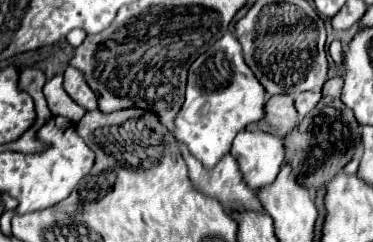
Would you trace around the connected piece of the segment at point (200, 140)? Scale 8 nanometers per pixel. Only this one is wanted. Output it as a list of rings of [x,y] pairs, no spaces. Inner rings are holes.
[[[228,32],[210,50],[192,62],[188,72],[186,98],[174,118],[174,134],[180,142],[186,144],[188,152],[204,164],[204,168],[214,168],[226,154],[230,154],[234,136],[248,124],[266,116],[264,102],[264,86],[244,62],[238,38]]]

